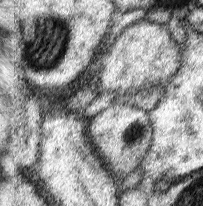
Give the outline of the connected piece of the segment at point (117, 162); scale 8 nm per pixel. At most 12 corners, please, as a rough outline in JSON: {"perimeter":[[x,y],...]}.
{"perimeter":[[115,101],[90,121],[121,182],[153,144],[151,112]]}

